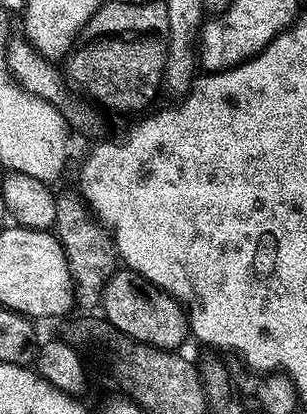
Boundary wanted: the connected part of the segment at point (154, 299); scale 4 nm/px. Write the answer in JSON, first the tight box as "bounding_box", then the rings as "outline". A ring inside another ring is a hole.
{"bounding_box":[100,268,191,350],"outline":[[[119,268],[108,279],[100,302],[101,316],[112,322],[123,337],[157,349],[181,350],[191,336],[190,318],[177,297],[156,287],[133,269]]]}

